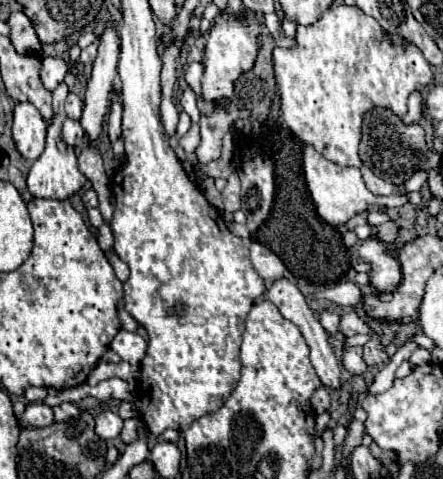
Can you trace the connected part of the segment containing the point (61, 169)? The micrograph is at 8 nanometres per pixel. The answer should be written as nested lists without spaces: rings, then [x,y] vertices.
[[[61,82],[55,90],[53,90],[53,120],[51,124],[47,126],[47,146],[43,150],[43,154],[35,160],[35,164],[31,166],[29,170],[29,176],[27,176],[27,190],[35,196],[35,198],[45,198],[45,200],[65,200],[65,198],[71,198],[73,194],[77,194],[83,184],[87,182],[87,178],[83,176],[83,172],[79,170],[79,164],[77,164],[77,156],[75,156],[75,150],[71,146],[67,146],[63,142],[63,136],[61,136],[61,126],[65,122],[65,112],[63,112],[63,102],[65,102],[65,96],[69,94],[69,88],[65,82]]]

